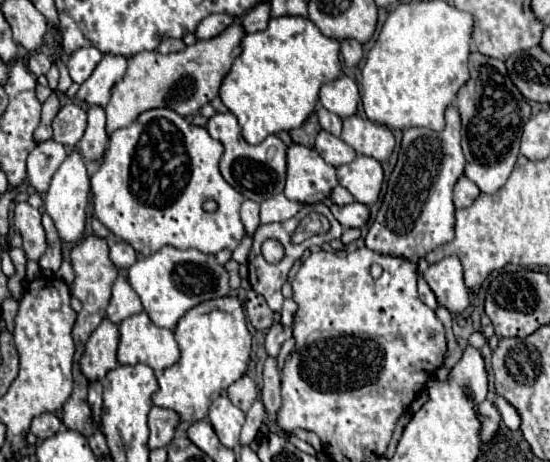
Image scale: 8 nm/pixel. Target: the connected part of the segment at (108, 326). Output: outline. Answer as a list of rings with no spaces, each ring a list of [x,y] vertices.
[[[105,317],[101,325],[91,333],[85,355],[81,359],[81,369],[89,381],[103,379],[109,369],[115,369],[117,363],[117,345],[119,345],[119,327]]]

